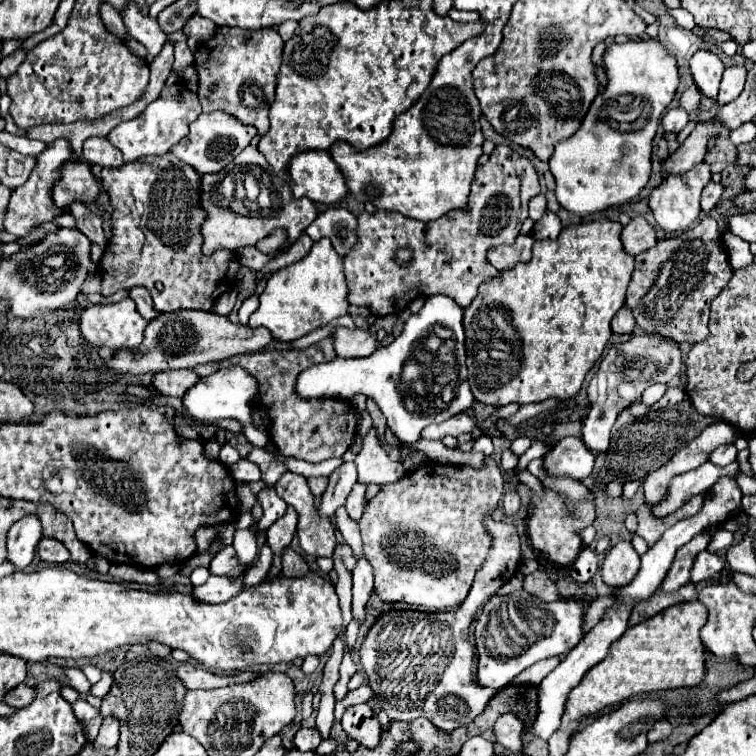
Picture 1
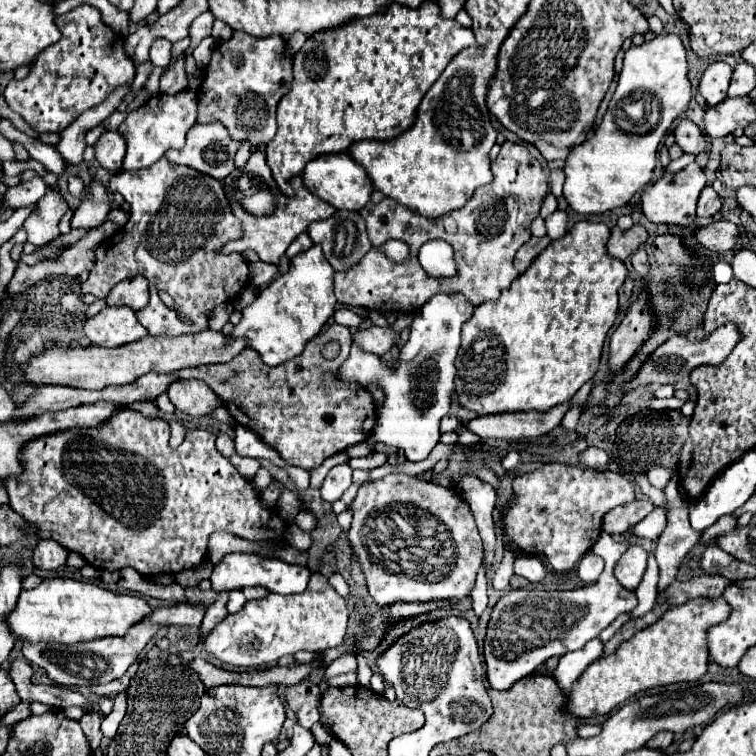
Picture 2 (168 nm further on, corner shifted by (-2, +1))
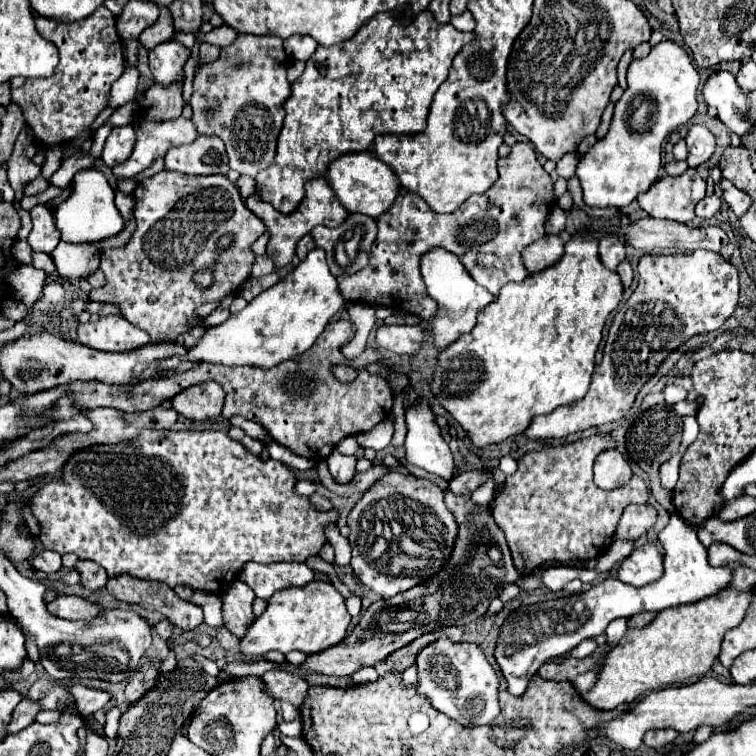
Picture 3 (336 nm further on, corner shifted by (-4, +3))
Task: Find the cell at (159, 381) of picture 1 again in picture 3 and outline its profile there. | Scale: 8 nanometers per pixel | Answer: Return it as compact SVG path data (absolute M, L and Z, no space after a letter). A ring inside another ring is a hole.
M205 381L205 383L193 385L193 387L177 393L171 399L171 403L173 403L173 409L177 413L185 415L187 419L203 421L203 419L221 415L223 399L225 399L223 387L219 387L213 381Z

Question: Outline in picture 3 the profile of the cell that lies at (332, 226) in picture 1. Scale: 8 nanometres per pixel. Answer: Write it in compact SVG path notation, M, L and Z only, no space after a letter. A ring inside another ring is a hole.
M351 213L339 227L315 227L311 231L311 237L313 237L315 245L325 249L329 269L335 277L353 275L367 265L367 257L369 257L371 245L375 241L375 235L377 235L375 219L367 217L367 215L361 215L361 213Z

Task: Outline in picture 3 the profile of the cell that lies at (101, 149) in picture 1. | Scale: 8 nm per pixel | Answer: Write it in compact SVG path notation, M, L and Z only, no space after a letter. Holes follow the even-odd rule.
M131 125L113 127L111 129L111 135L107 137L105 147L103 147L103 155L101 155L103 163L107 167L119 165L121 161L125 161L131 155L133 143L135 143L135 133L133 133L133 127Z

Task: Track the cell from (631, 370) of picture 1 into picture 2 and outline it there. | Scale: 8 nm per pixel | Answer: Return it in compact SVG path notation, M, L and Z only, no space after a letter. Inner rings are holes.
M721 325L719 329L715 329L707 339L701 339L697 343L689 341L687 337L683 335L675 335L671 337L667 343L663 343L653 355L649 361L645 361L645 365L641 367L639 375L635 377L635 381L631 381L629 385L625 385L625 393L639 387L639 385L653 385L653 383L677 383L681 381L685 375L691 373L691 369L699 367L699 365L719 365L731 351L733 347L739 343L741 339L741 333L737 329L737 325Z

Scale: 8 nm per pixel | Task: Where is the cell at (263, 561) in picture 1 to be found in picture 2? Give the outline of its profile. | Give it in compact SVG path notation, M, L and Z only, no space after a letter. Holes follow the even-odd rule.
M229 591L219 592L217 600L208 608L199 627L199 641L206 637L227 616L226 603L228 595Z

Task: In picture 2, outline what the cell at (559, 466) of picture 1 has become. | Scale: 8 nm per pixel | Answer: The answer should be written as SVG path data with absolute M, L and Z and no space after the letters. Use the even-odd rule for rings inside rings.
M589 447L587 451L583 451L579 459L581 459L581 465L595 469L595 471L605 471L607 463L609 463L609 455L597 447Z

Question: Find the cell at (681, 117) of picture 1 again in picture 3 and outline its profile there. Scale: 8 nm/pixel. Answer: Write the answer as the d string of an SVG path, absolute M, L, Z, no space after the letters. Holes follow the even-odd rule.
M703 125L689 127L685 141L687 141L687 149L689 149L689 157L687 157L689 167L701 165L703 161L707 161L713 155L715 137L711 135L711 131L707 127L703 127Z

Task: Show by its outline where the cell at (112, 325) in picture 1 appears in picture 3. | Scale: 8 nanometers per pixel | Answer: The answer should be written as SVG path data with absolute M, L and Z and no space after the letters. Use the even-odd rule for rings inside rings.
M121 315L99 317L97 321L83 323L77 333L79 343L99 351L131 351L151 341L145 331L133 327L133 323Z

